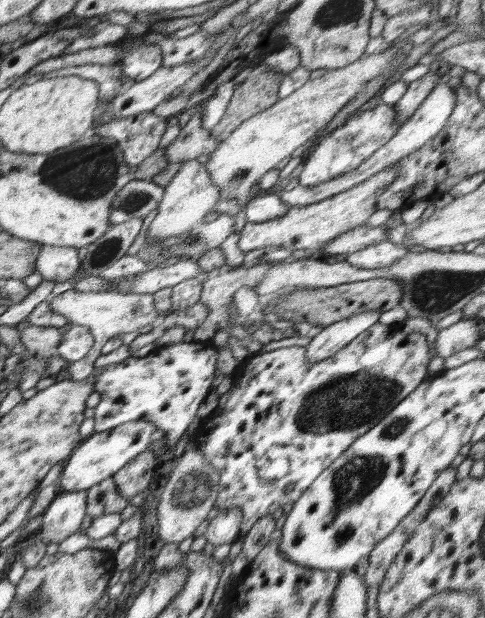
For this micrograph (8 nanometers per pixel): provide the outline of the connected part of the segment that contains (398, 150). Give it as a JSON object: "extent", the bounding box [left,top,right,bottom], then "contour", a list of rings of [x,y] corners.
{"extent":[278,83,456,207],"contour":[[[440,83],[436,85],[430,94],[424,99],[424,102],[413,112],[413,115],[397,130],[397,133],[374,154],[368,157],[360,166],[354,170],[314,186],[298,185],[291,190],[283,189],[278,193],[282,202],[292,207],[306,206],[329,199],[331,196],[343,193],[349,188],[354,188],[367,178],[374,176],[377,172],[386,169],[388,166],[395,164],[403,156],[418,150],[428,139],[434,138],[437,132],[446,124],[447,118],[451,115],[456,104],[455,89],[450,87],[448,83]]]}

